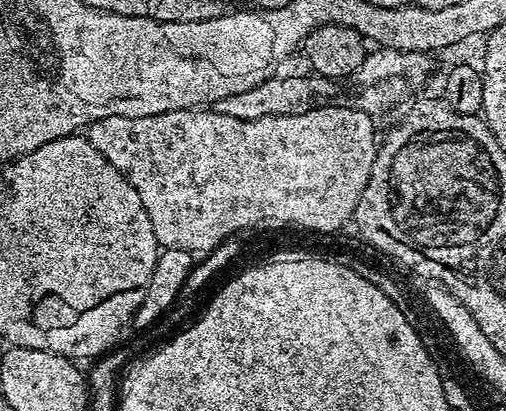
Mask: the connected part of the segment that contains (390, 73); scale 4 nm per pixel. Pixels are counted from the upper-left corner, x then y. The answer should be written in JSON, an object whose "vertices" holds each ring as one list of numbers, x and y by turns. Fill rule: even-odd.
{"vertices":[[376,47,374,50,368,51,367,57,361,62,361,66,357,66,357,70,353,70,353,74,343,76,339,80,314,74,306,74,307,76,282,76,282,74,276,74,249,90,241,90,241,94,229,94,229,98,221,98,214,104,213,108,221,115,237,118,238,120,256,120,257,118,269,118,270,116,292,116,293,114,305,114,309,110,317,110,318,108,357,110,358,112,367,112,373,118,379,118,382,112,389,111,394,104,409,99,430,78,431,60,432,57,425,52,402,52,392,48]]}

